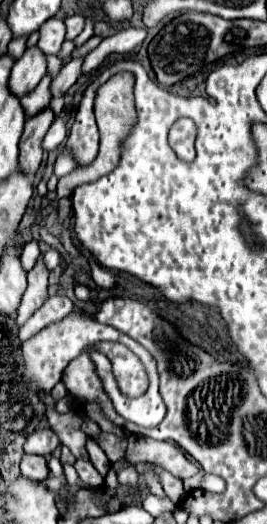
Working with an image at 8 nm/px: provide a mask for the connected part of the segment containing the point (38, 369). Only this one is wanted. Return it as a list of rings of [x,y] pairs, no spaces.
[[[70,313],[68,317],[64,317],[58,323],[48,325],[46,329],[42,329],[38,335],[34,335],[32,339],[28,339],[22,345],[22,353],[24,353],[24,377],[30,381],[30,387],[34,391],[50,391],[60,379],[62,373],[66,369],[66,365],[78,357],[82,351],[86,351],[88,347],[100,343],[100,341],[118,341],[122,343],[122,333],[118,331],[106,331],[106,325],[84,317],[80,313]]]

